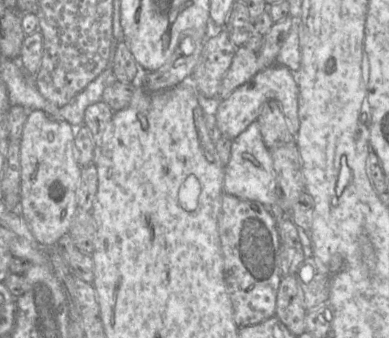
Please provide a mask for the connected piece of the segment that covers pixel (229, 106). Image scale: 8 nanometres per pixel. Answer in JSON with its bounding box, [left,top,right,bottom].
[215,64,299,140]

